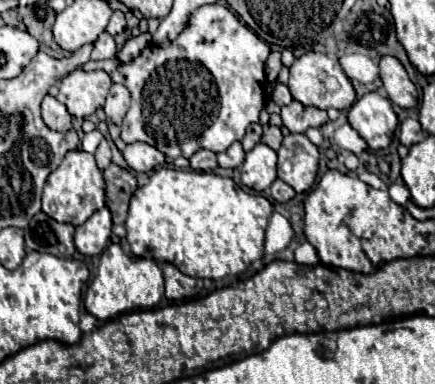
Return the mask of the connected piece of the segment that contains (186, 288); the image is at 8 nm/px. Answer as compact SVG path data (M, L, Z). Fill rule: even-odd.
M160 264L166 280L166 298L174 302L184 302L200 294L204 288L204 282L200 278L190 278L182 274L176 266L172 264Z

